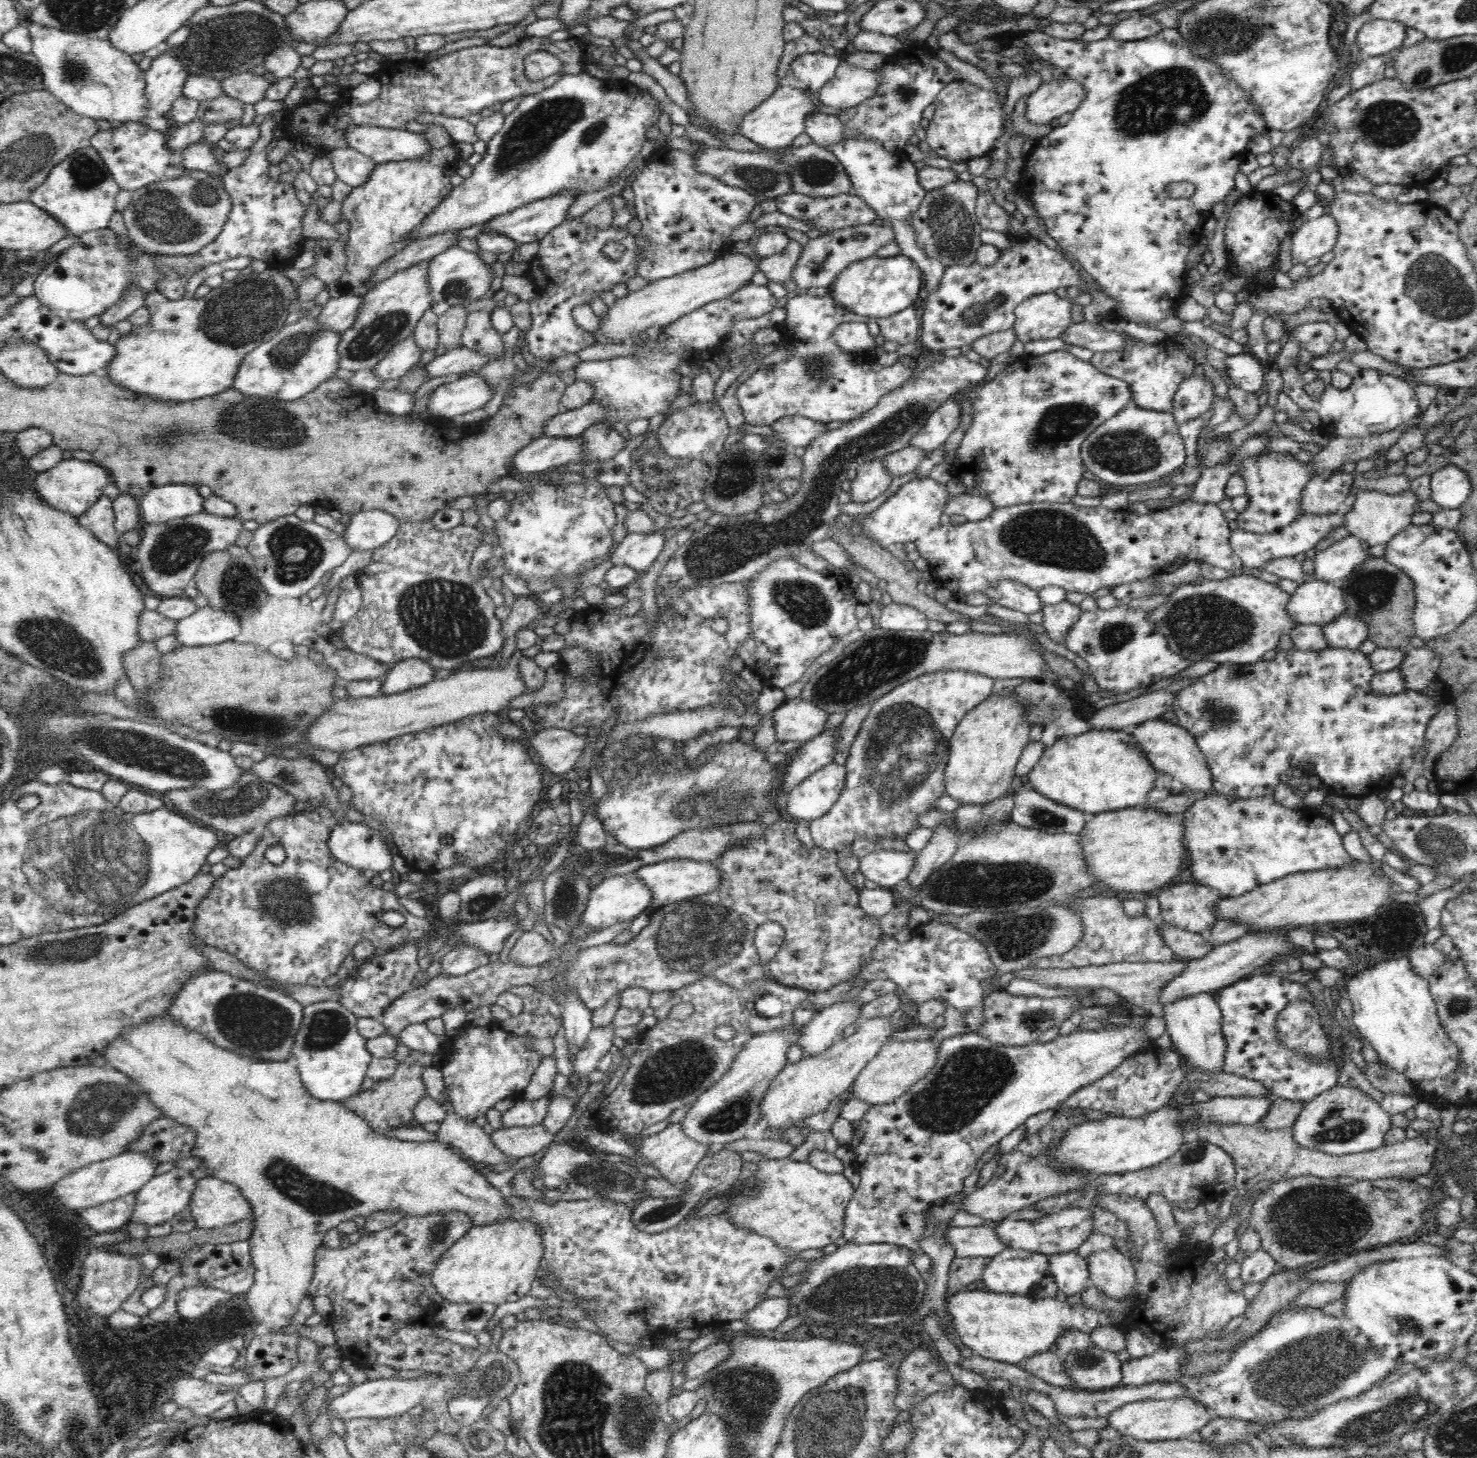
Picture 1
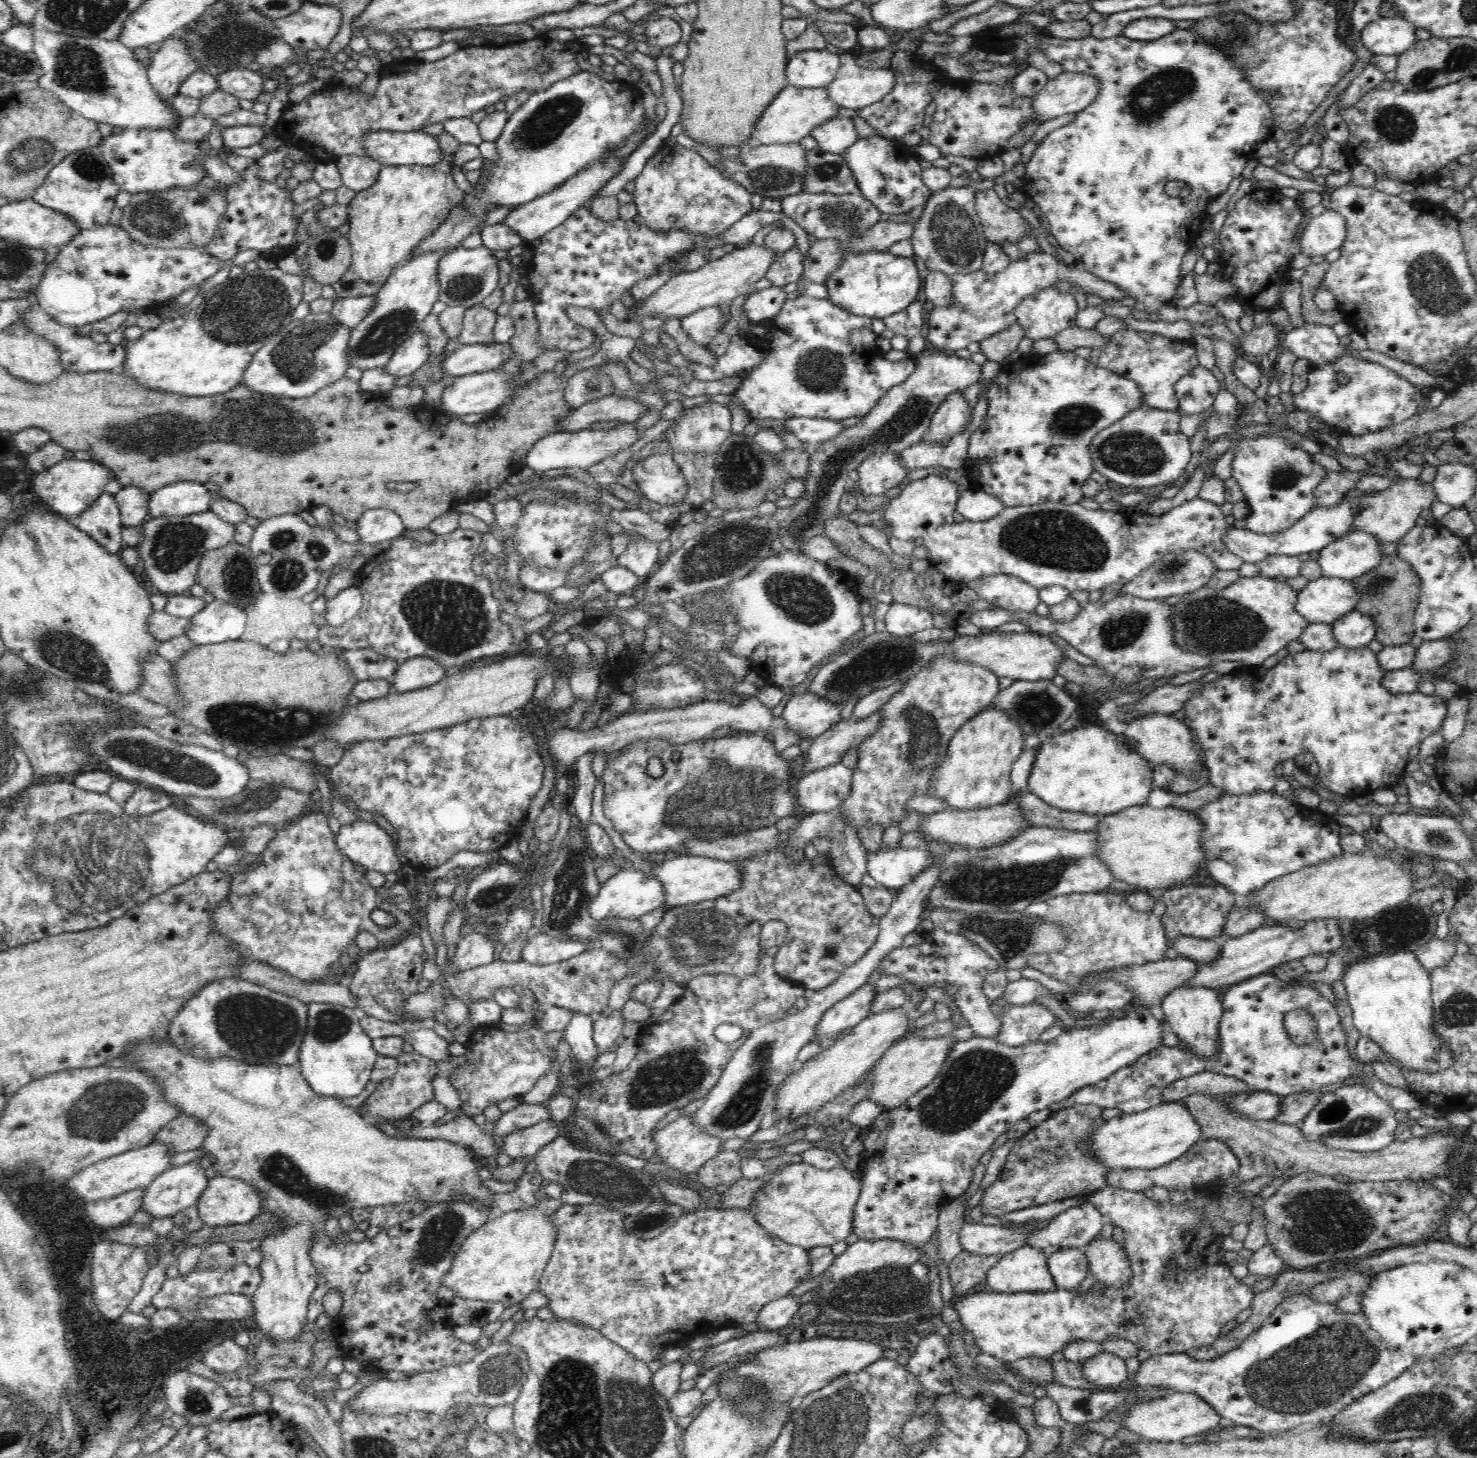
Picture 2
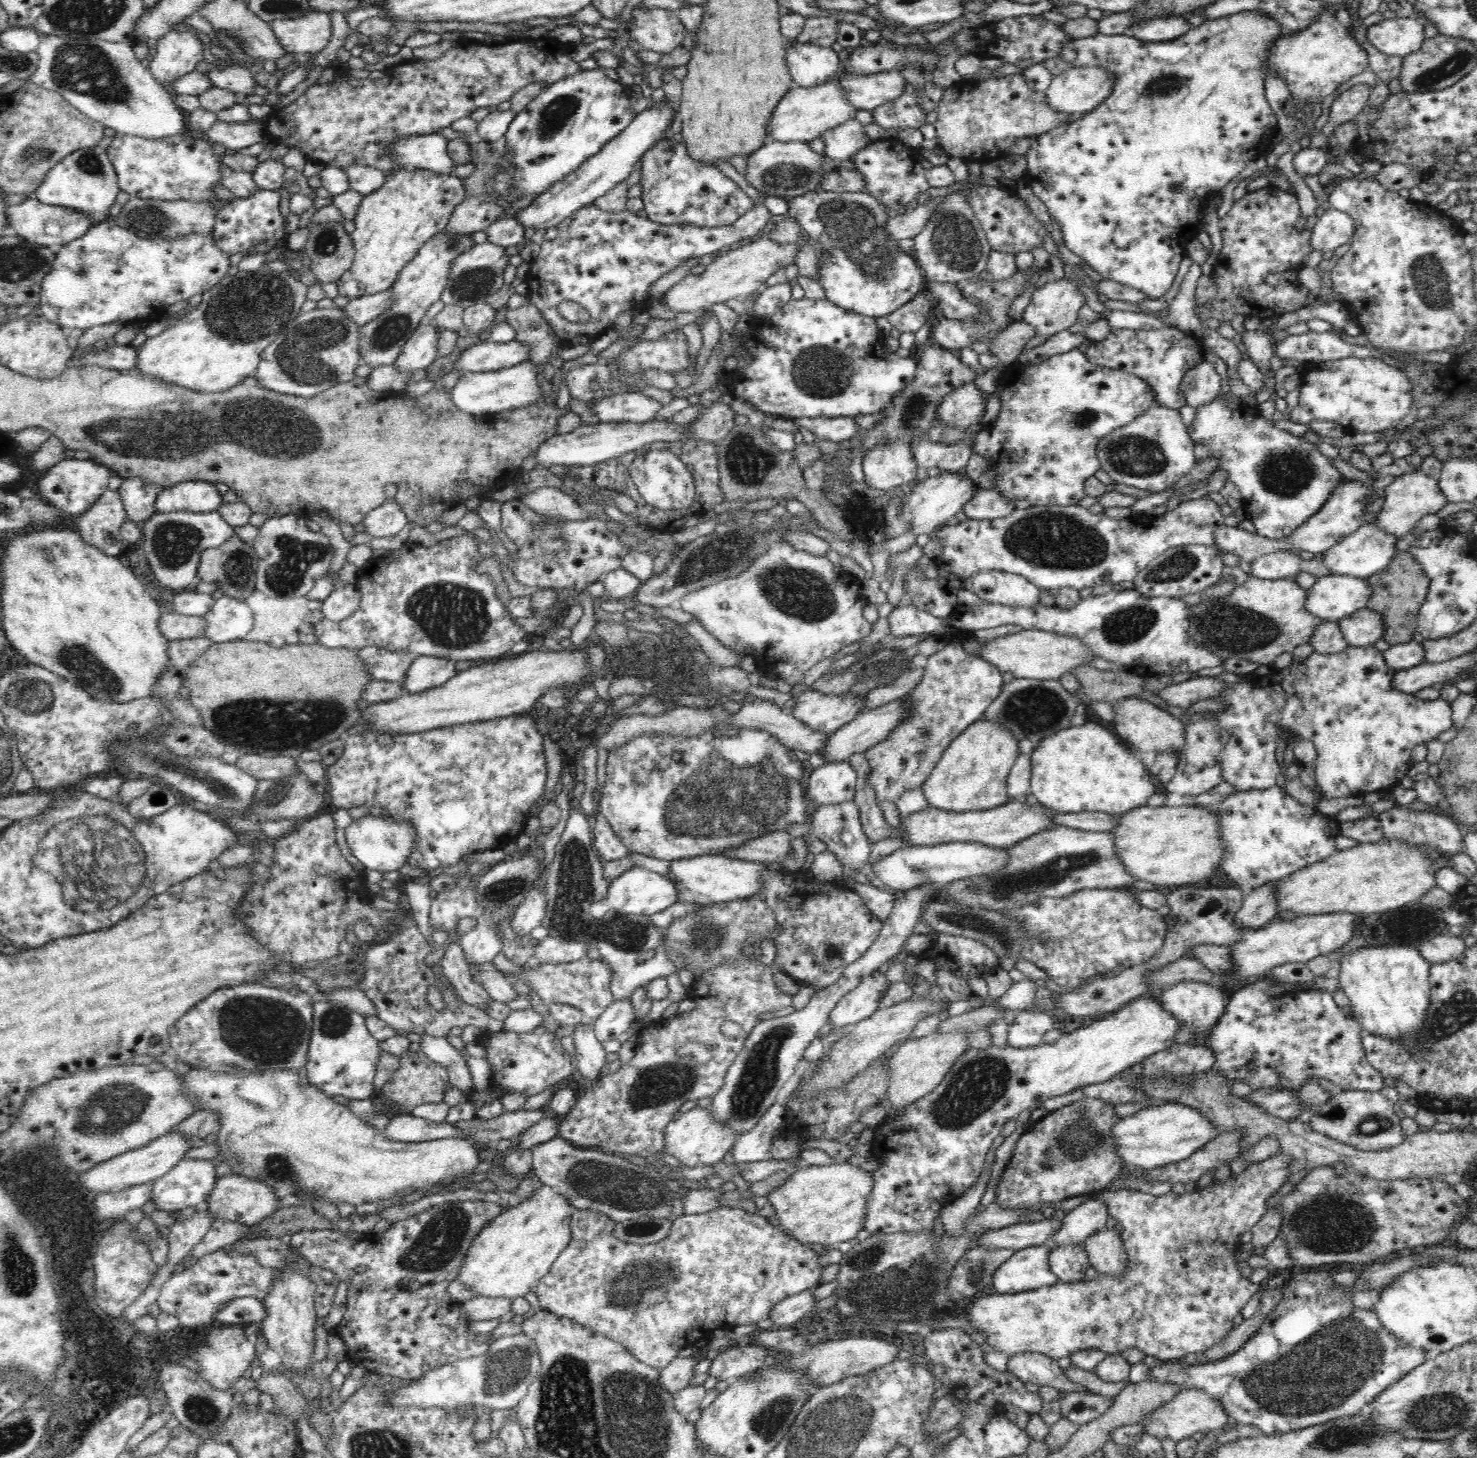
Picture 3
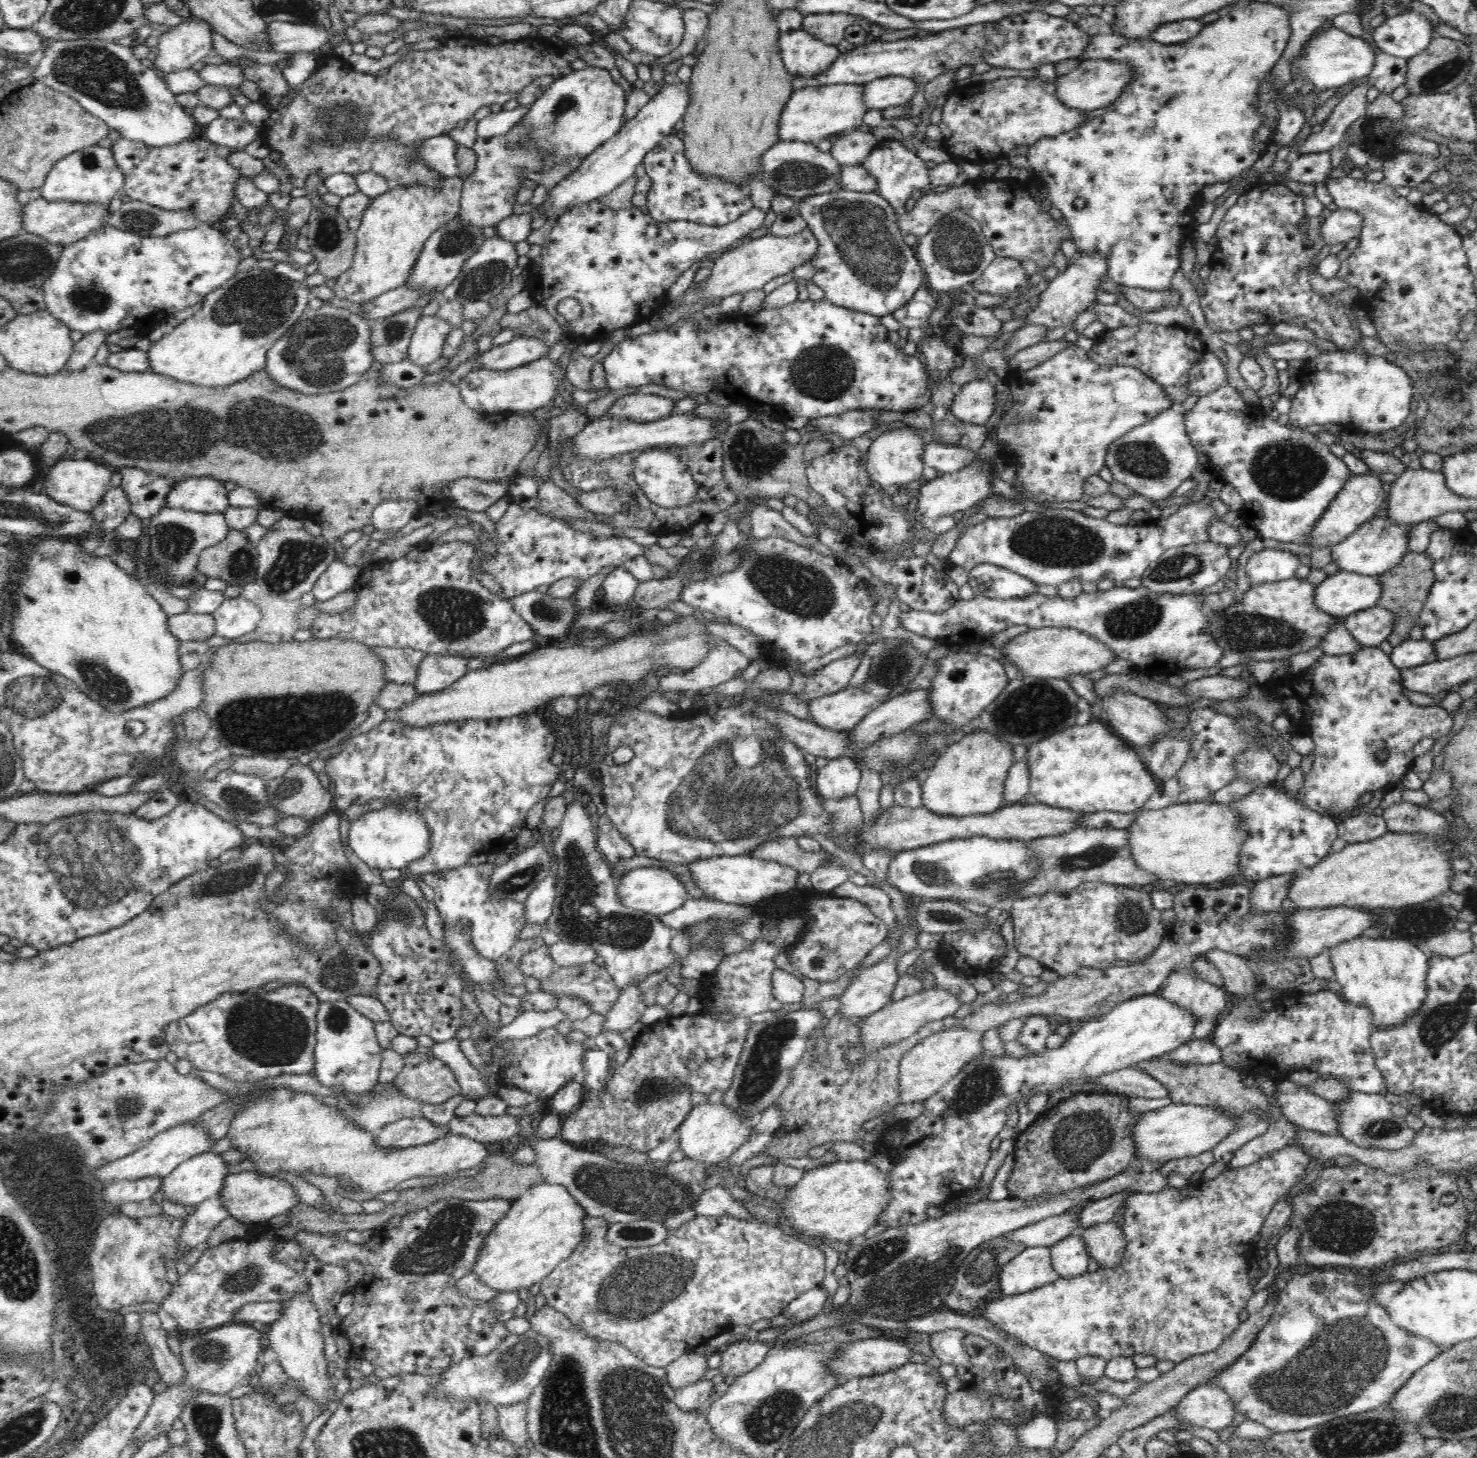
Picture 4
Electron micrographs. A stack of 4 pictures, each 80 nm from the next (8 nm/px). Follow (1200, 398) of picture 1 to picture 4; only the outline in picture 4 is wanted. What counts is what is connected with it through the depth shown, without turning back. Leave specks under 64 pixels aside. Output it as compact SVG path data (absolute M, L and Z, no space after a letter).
M1206 352L1203 358L1193 365L1187 378L1190 393L1203 398L1214 393L1227 381L1226 365L1223 365L1214 353Z

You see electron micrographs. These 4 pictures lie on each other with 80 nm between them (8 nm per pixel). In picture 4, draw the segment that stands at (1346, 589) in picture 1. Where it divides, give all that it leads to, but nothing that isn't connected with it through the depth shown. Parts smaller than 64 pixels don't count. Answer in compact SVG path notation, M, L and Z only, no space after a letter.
M1408 551L1390 570L1375 575L1381 586L1378 607L1384 608L1394 615L1394 630L1387 640L1392 647L1410 640L1410 630L1417 625L1419 614L1426 603L1430 589L1435 581L1433 560L1425 552Z

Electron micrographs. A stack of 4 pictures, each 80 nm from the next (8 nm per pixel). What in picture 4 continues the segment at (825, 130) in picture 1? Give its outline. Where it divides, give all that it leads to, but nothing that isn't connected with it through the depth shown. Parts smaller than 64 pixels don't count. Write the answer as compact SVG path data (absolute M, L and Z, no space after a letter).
M856 126L838 133L829 153L842 165L860 166L879 142L872 133L863 132L861 126Z

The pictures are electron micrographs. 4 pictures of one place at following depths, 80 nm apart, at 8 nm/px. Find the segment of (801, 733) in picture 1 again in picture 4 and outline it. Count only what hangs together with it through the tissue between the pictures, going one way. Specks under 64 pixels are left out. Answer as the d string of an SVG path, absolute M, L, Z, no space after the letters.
M902 640L901 645L885 648L879 655L872 657L871 667L865 683L860 687L848 687L834 694L812 699L808 703L808 712L812 720L822 728L834 731L849 731L864 720L880 704L892 697L907 692L908 683L917 677L918 671L928 662L926 658L932 654L923 654L912 647L908 640Z

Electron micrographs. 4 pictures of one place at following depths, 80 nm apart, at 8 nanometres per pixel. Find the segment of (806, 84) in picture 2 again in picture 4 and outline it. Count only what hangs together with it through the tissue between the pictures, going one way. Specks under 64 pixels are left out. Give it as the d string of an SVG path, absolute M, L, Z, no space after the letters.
M803 28L780 32L778 49L790 74L812 78L826 72L840 54L836 45L824 44Z

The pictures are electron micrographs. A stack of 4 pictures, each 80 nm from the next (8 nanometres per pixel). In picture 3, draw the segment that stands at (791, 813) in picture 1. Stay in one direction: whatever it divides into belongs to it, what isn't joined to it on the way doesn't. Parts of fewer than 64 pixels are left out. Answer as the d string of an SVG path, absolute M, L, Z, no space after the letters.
M847 760L828 762L812 771L805 795L817 808L841 804L854 799L856 783L857 772Z

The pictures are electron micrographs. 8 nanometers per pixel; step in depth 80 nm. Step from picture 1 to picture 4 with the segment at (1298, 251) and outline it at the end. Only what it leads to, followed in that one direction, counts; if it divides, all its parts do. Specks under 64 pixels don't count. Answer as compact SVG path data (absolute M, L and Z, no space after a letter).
M1337 209L1321 222L1320 234L1323 244L1346 243L1352 238L1359 238L1360 231L1364 228L1364 220L1360 214L1350 209Z

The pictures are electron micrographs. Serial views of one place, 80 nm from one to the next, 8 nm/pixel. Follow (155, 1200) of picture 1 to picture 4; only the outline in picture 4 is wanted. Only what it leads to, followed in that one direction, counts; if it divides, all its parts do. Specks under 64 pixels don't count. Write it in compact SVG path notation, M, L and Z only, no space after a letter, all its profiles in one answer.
M202 1153L179 1164L161 1180L163 1200L197 1206L217 1196L228 1176L228 1165L220 1154Z

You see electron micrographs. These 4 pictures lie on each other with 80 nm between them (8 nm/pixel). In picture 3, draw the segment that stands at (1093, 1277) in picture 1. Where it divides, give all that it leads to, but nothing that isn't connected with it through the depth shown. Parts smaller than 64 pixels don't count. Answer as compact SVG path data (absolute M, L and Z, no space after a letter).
M1102 1228L1088 1236L1084 1243L1089 1263L1096 1272L1113 1276L1114 1279L1126 1272L1127 1252L1117 1231Z

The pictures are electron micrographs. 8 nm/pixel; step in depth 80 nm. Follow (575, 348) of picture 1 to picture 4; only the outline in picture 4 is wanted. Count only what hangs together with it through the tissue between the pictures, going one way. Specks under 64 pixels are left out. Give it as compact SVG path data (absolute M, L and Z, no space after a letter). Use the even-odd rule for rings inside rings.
M599 199L590 200L570 208L559 216L554 227L542 245L541 253L528 266L525 294L533 298L534 304L544 307L558 322L567 324L570 337L576 342L604 341L611 332L634 326L641 330L652 316L659 316L660 310L671 300L672 286L679 276L690 268L700 266L706 256L717 254L738 245L738 241L750 232L758 230L764 224L766 212L762 208L752 207L736 220L715 227L693 223L688 220L656 221L644 214L640 208L631 205L616 210L608 208ZM567 298L578 300L582 307L580 319L566 322L558 312L557 306Z

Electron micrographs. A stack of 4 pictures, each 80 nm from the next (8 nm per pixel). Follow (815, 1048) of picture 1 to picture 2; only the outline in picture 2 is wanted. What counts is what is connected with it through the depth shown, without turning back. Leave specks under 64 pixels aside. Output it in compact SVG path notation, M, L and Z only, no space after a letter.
M866 983L831 1006L817 1024L813 1040L820 1043L822 1038L838 1038L846 1028L855 1027L871 1014L870 1007L875 996L874 984Z

